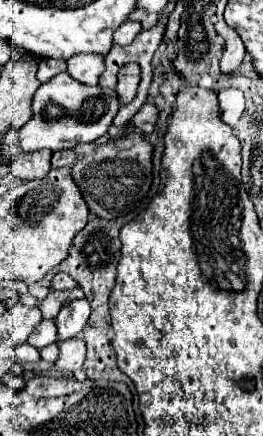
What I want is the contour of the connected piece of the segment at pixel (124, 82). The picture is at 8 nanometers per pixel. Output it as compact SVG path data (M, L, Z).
M127 64L123 66L123 70L119 70L119 78L117 78L117 96L121 104L129 104L135 94L137 94L137 86L139 86L139 66L135 64Z

